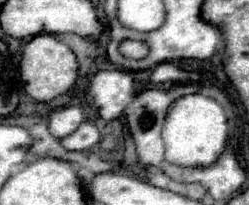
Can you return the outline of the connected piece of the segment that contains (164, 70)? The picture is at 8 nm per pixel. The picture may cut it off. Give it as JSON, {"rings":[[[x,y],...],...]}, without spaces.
{"rings":[[[162,62],[152,70],[150,82],[152,84],[162,84],[162,82],[170,82],[170,80],[186,82],[186,80],[198,80],[198,78],[200,78],[198,72],[186,72],[180,66],[176,66],[174,62]]]}

